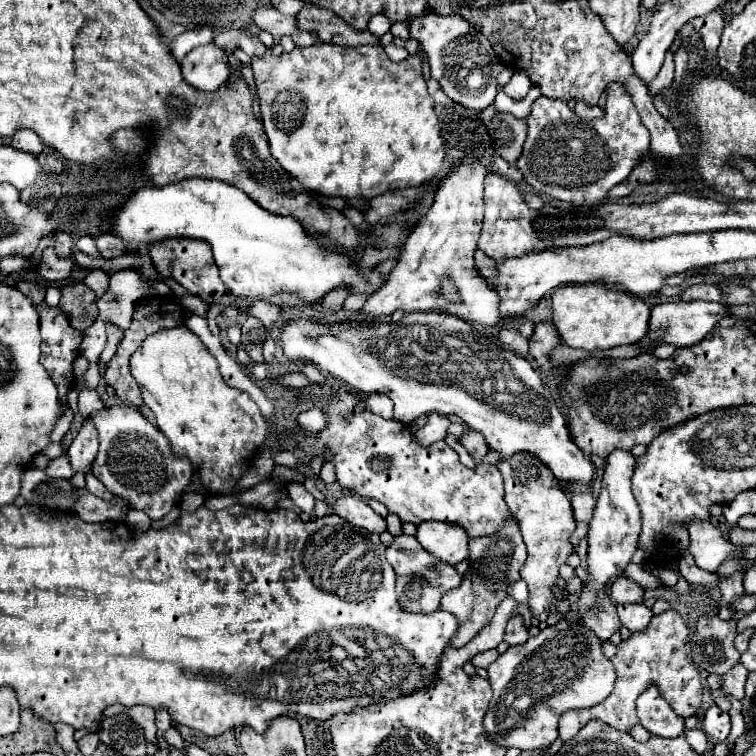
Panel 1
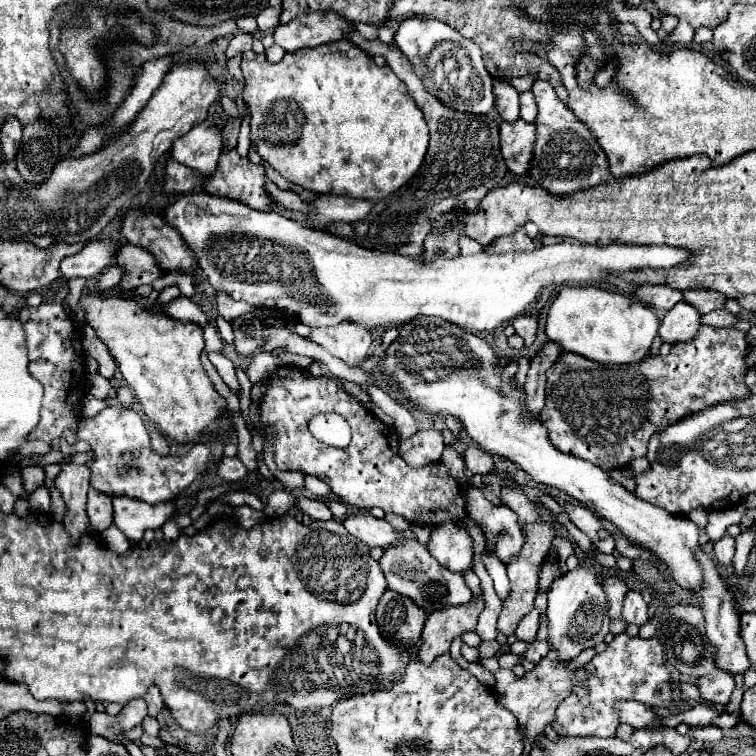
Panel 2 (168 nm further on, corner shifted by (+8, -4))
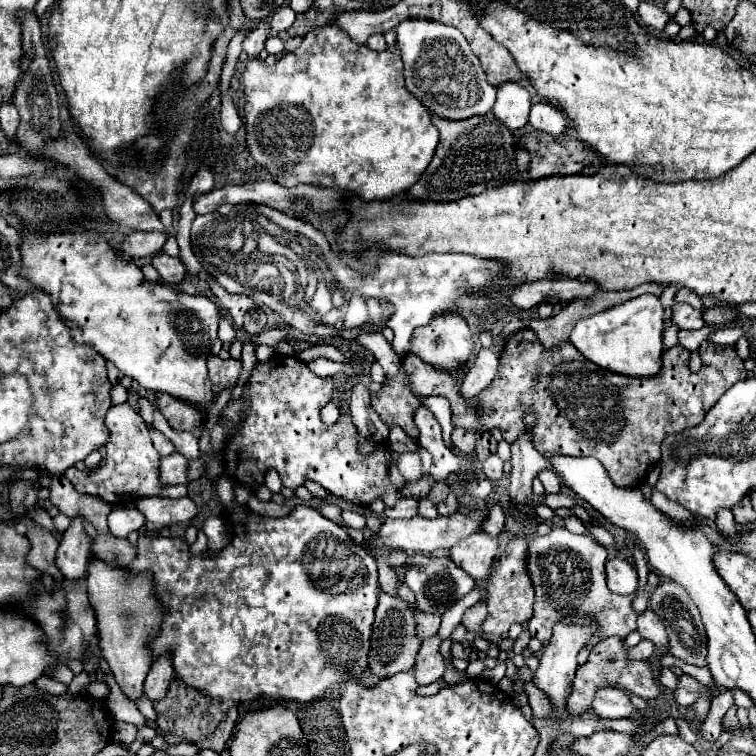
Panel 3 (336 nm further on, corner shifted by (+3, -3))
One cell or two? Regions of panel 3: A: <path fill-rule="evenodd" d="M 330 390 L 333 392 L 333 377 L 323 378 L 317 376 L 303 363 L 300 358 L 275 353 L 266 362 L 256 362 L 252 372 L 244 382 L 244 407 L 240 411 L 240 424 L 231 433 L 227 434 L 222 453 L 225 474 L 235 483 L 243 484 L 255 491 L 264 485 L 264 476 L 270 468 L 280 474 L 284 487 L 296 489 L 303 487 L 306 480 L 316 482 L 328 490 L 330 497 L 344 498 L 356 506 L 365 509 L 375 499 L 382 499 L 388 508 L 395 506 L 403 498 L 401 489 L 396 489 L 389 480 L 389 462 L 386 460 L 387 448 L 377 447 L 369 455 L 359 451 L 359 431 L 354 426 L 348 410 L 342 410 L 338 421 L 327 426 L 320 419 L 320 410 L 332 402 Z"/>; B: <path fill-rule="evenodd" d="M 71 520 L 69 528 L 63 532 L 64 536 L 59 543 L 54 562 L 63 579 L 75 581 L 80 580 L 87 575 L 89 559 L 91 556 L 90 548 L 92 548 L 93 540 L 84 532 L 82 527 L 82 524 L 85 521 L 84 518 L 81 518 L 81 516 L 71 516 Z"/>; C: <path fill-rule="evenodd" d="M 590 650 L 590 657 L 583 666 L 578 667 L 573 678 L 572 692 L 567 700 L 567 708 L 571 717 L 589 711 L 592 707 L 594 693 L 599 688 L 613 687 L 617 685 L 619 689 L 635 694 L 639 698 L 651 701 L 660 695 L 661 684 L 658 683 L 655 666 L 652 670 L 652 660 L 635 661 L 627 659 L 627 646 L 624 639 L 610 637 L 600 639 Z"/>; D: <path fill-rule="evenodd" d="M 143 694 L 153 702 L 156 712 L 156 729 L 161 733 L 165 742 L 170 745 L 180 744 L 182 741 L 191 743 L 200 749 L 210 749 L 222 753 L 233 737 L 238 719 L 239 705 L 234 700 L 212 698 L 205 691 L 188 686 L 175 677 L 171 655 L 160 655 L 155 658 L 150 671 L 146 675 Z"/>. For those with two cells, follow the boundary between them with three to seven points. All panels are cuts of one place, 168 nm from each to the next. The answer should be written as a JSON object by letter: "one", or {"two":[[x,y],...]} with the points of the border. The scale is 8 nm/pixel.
{"A":"one","B":"one","C":"one","D":{"two":[[175,678],[168,684],[165,694],[153,703]]}}

